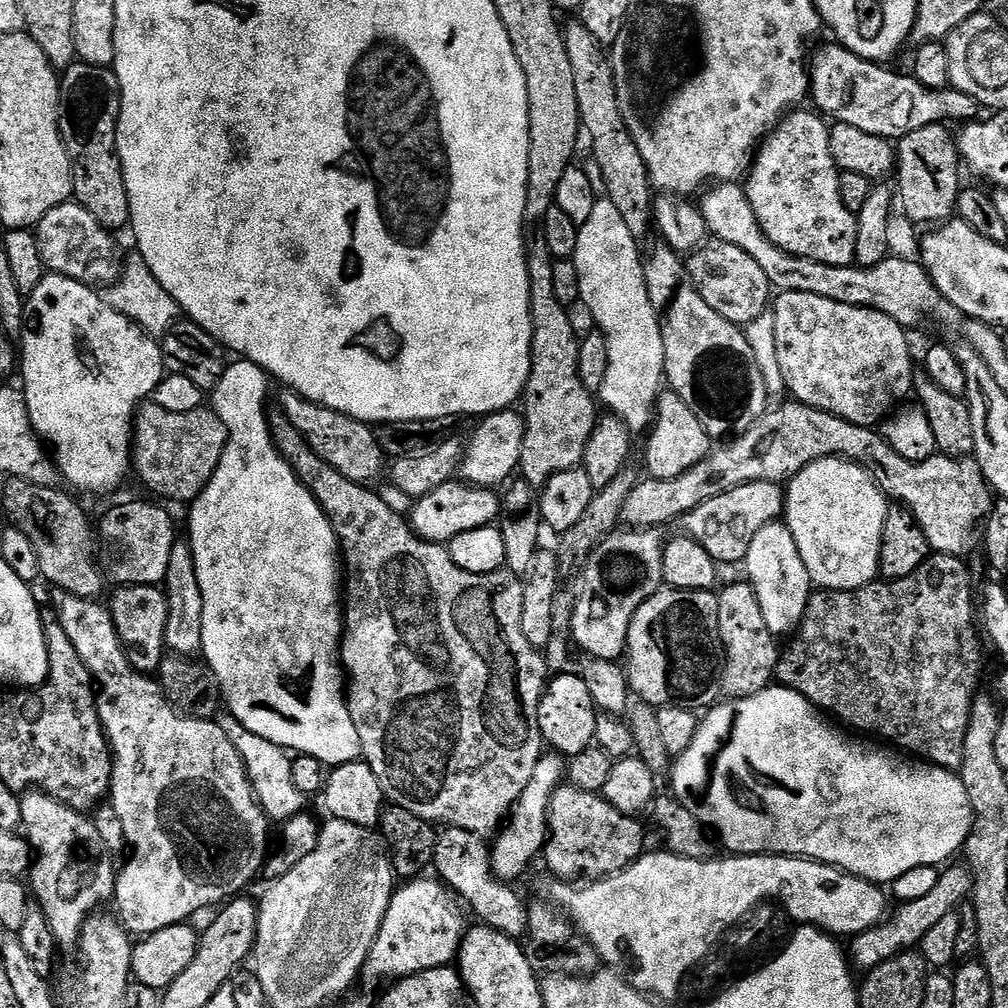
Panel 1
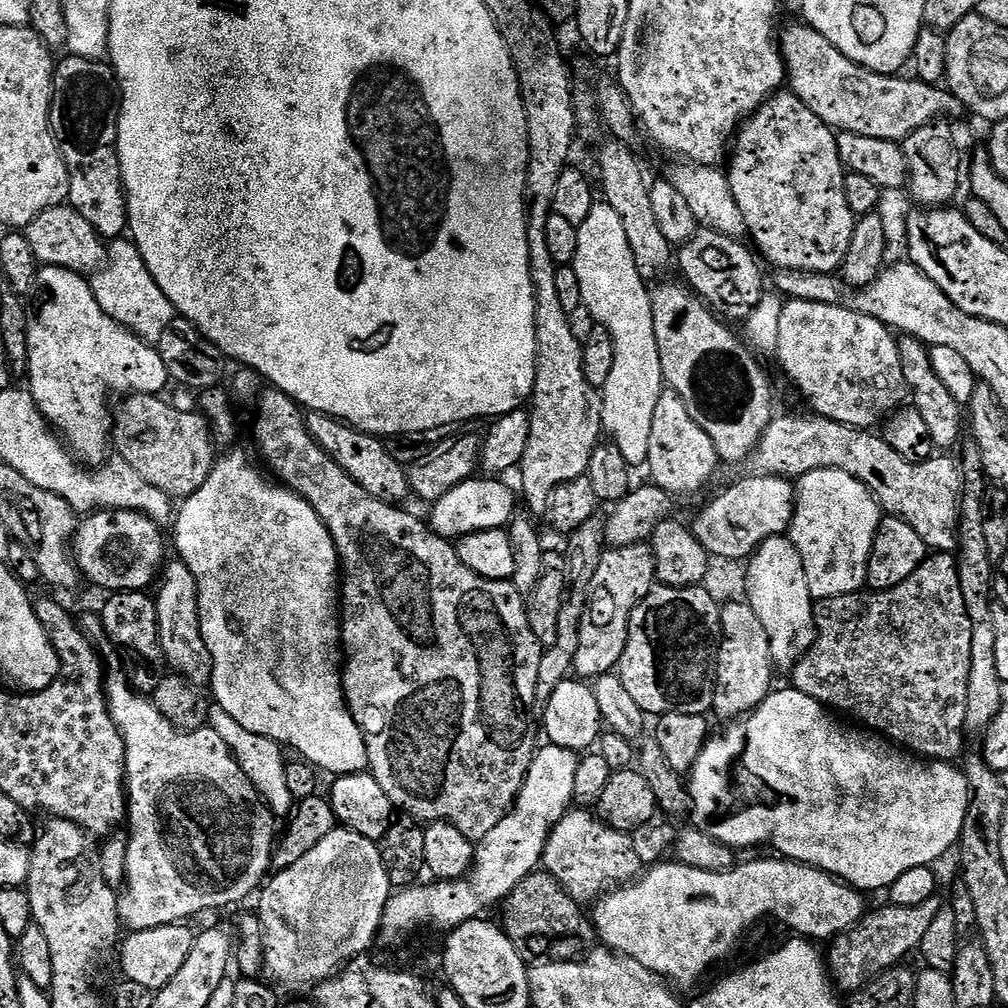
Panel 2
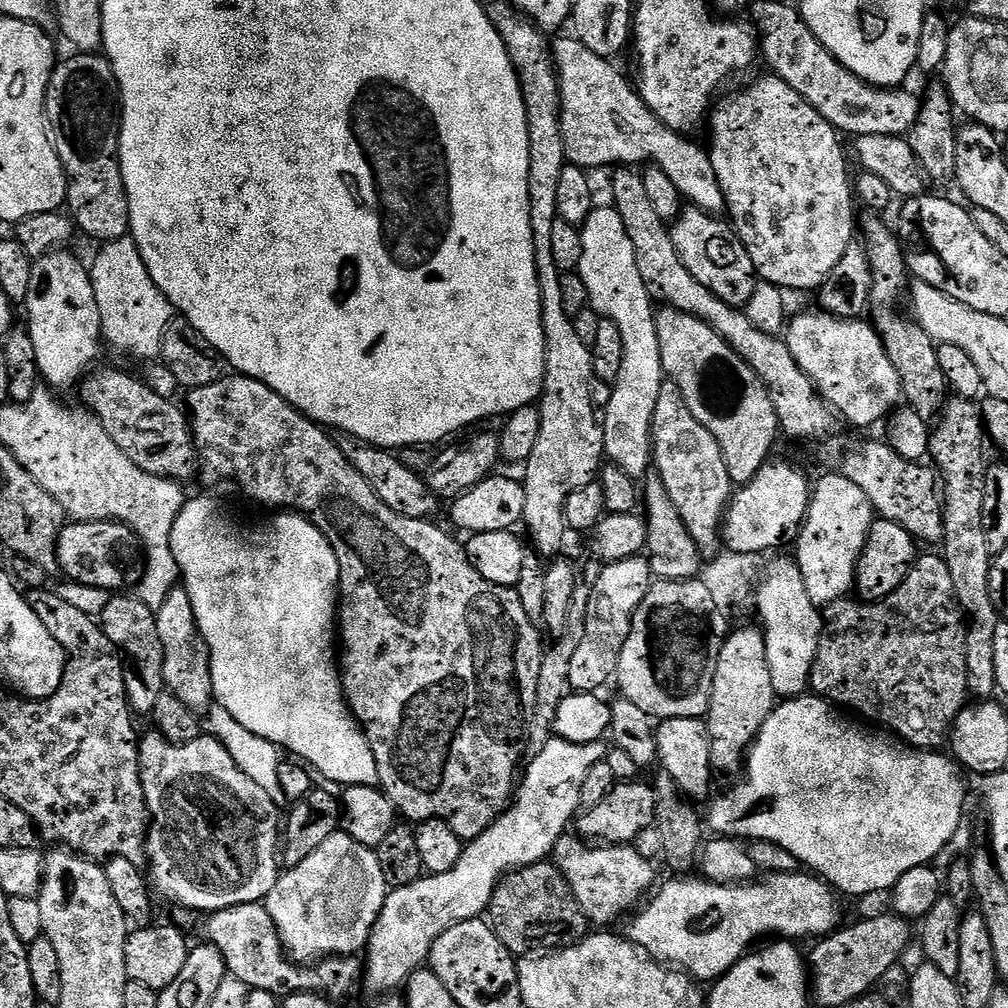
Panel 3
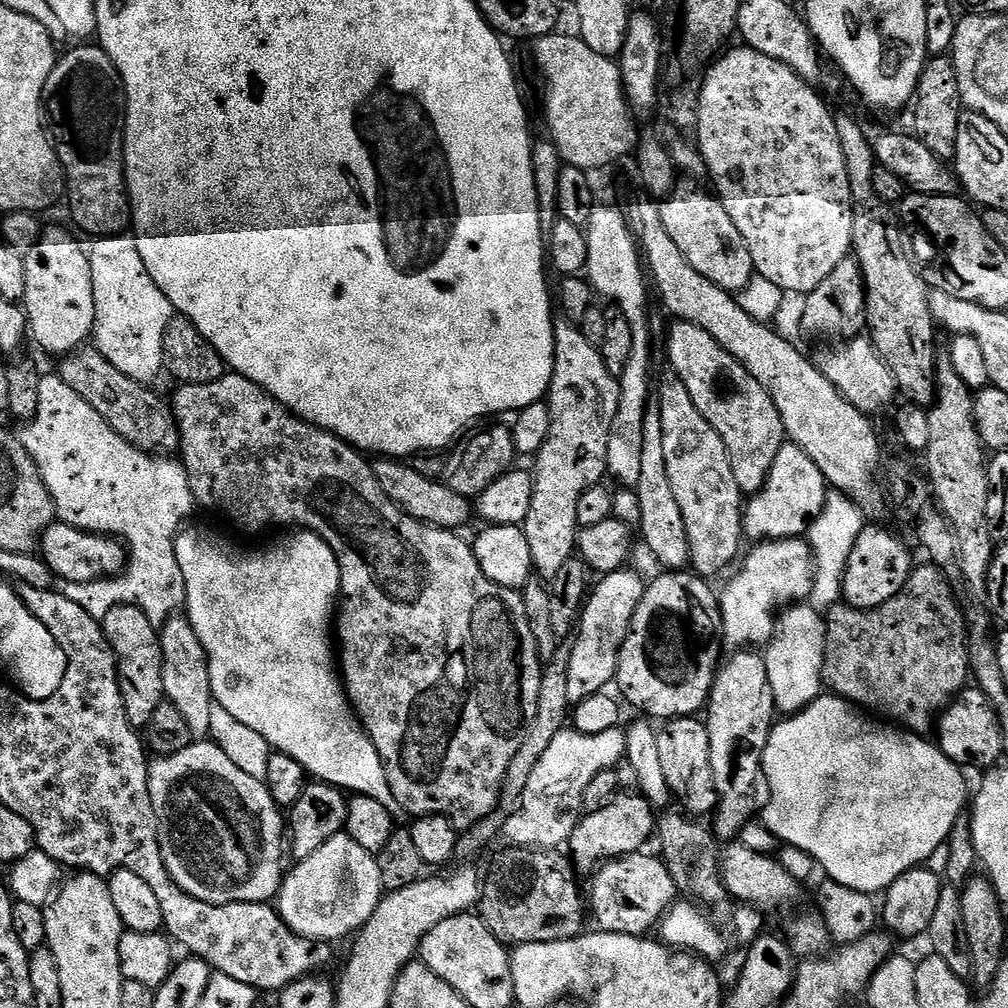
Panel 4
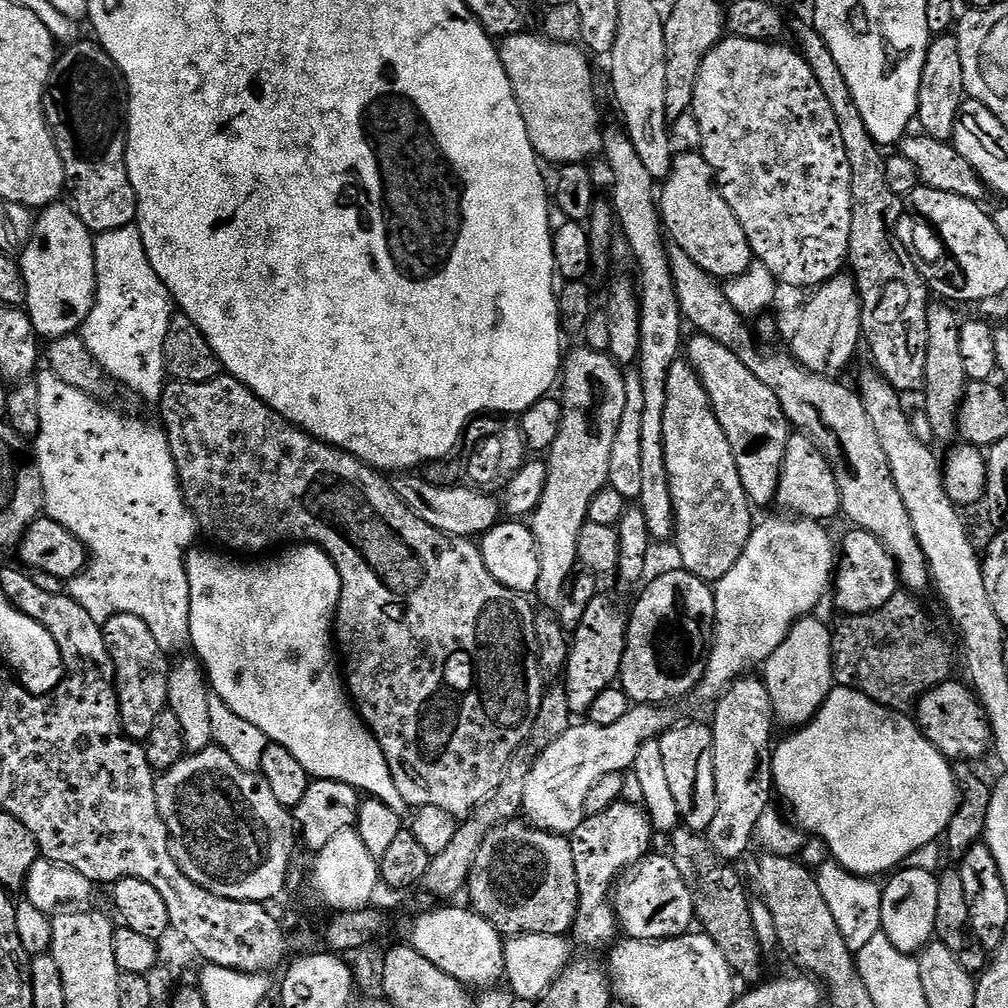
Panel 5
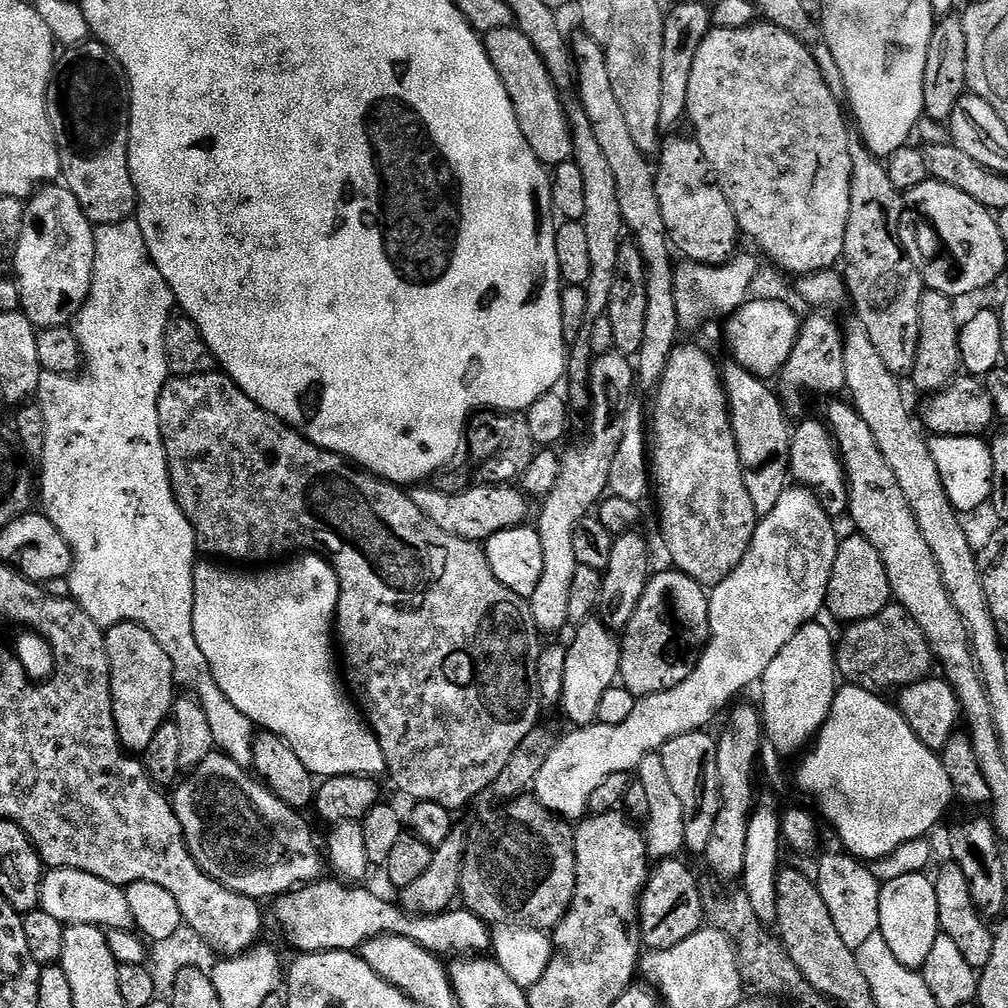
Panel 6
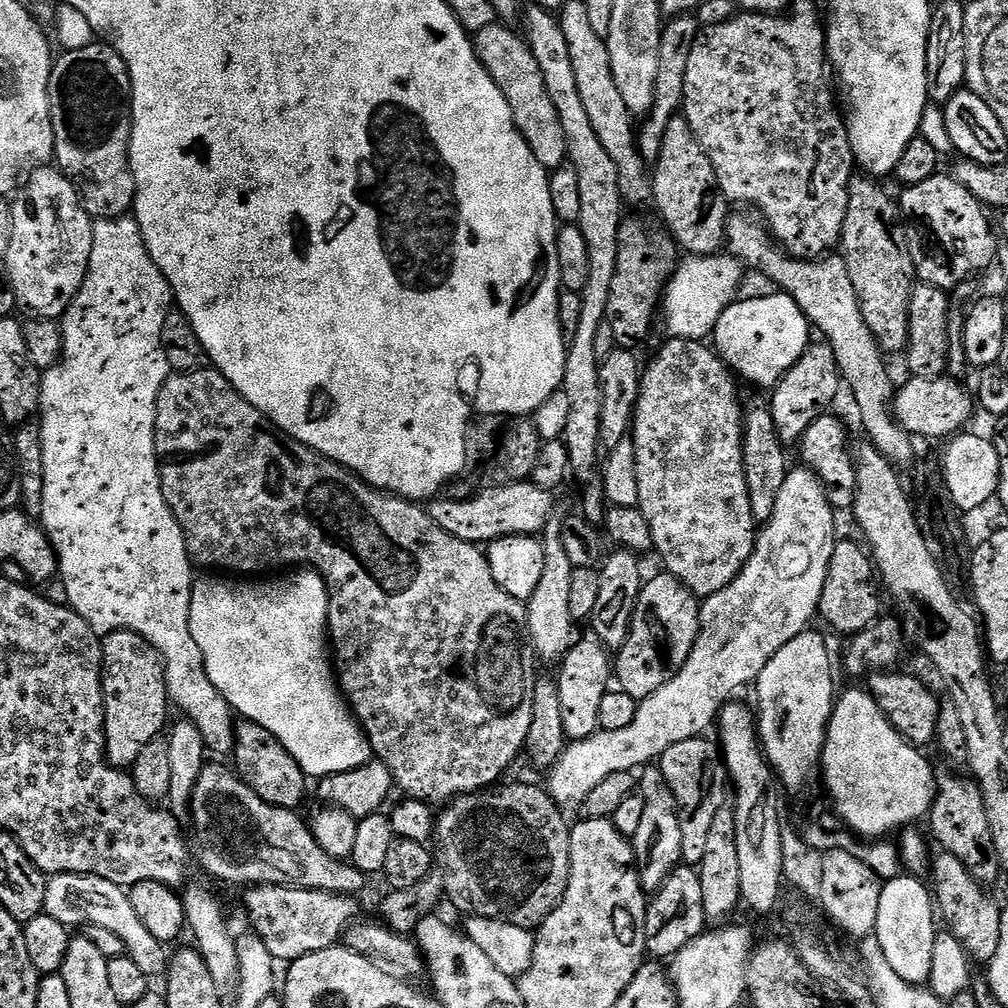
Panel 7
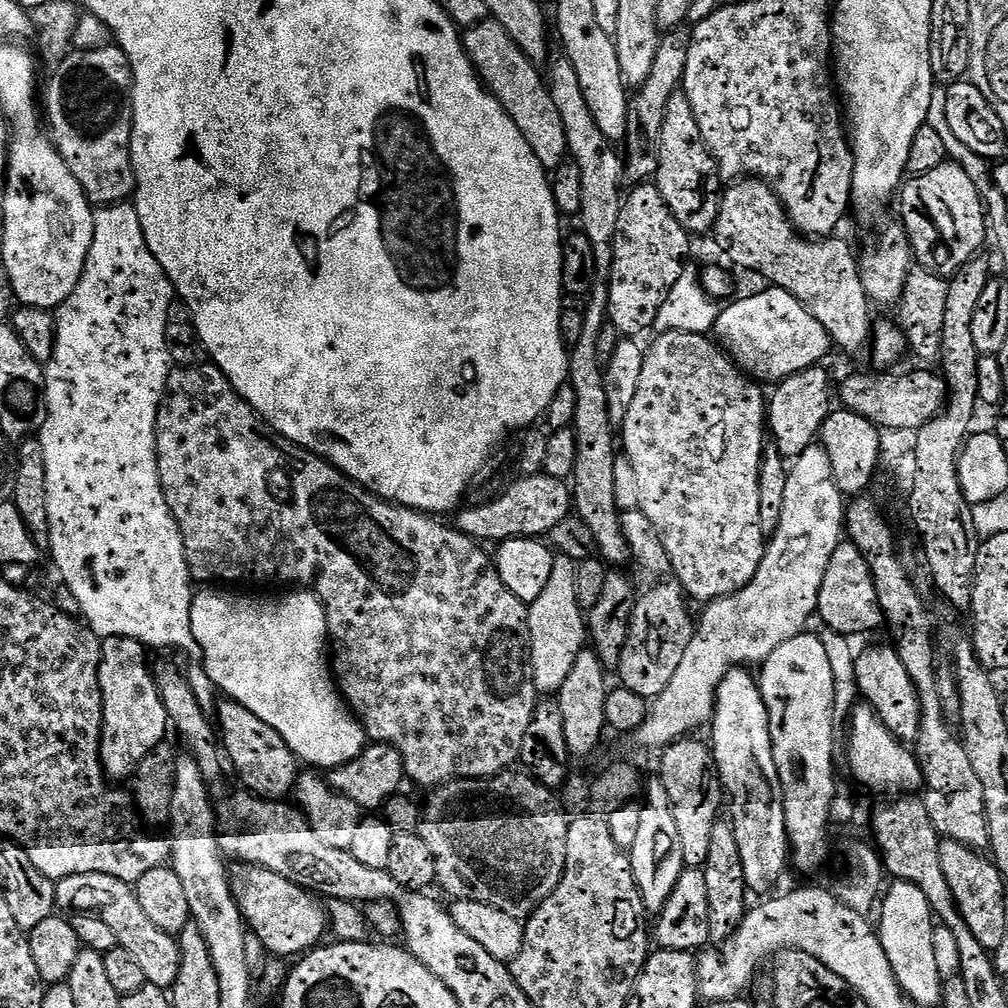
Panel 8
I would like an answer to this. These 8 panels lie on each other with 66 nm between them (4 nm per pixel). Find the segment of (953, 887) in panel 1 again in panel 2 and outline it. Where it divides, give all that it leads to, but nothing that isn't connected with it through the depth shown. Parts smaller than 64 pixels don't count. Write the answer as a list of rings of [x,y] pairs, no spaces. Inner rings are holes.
[[[935,894],[921,905],[912,906],[888,902],[885,903],[885,908],[876,908],[873,912],[872,909],[865,911],[859,924],[835,937],[827,945],[829,948],[826,967],[833,985],[844,994],[860,992],[862,986],[866,986],[886,970],[903,965],[907,961],[904,959],[919,949],[922,938],[934,923],[934,918],[938,918],[942,907],[940,898]]]

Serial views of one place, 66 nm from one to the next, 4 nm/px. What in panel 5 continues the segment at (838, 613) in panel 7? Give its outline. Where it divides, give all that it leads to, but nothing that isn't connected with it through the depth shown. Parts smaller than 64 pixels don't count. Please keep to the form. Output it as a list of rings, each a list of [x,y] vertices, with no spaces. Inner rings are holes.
[[[853,527],[838,540],[838,559],[834,564],[834,575],[830,585],[830,598],[836,608],[844,616],[857,616],[878,610],[878,606],[886,606],[890,598],[901,587],[900,575],[896,573],[896,559],[866,530]]]

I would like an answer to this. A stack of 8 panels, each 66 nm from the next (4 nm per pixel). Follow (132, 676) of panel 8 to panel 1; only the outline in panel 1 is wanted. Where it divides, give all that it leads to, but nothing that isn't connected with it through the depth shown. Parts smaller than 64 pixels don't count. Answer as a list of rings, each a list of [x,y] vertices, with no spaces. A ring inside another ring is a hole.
[[[130,584],[115,589],[110,611],[114,630],[123,642],[131,662],[138,672],[145,674],[159,673],[160,663],[166,655],[166,610],[165,589],[155,584]]]

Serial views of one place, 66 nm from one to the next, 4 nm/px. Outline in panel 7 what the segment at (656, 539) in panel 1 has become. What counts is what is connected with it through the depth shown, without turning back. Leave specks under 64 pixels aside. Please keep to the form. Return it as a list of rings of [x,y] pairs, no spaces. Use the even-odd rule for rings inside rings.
[[[588,634],[585,640],[584,637],[577,639],[571,650],[564,656],[559,668],[558,698],[562,702],[562,726],[564,727],[565,737],[569,741],[590,738],[600,728],[598,710],[602,710],[602,698],[610,691],[608,679],[611,681],[614,676],[614,664],[610,659],[609,649],[605,648],[604,643],[601,640],[597,640],[595,635]]]

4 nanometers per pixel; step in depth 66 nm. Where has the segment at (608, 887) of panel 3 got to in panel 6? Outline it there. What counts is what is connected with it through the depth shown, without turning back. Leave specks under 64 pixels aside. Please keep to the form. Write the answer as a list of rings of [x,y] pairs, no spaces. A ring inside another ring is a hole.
[[[680,858],[659,861],[651,869],[644,890],[638,897],[638,931],[645,949],[654,952],[670,950],[670,946],[678,946],[678,942],[686,942],[686,938],[690,938],[702,927],[702,895],[700,896],[700,890],[696,886],[695,876],[682,861],[683,859]]]

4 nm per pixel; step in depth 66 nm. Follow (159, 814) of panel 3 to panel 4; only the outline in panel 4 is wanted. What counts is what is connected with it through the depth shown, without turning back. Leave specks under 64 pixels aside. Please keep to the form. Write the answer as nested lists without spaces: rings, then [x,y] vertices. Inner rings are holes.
[[[193,742],[188,745],[186,750],[182,750],[173,756],[156,758],[148,766],[148,785],[150,786],[150,798],[154,806],[154,814],[158,818],[160,827],[160,849],[162,858],[166,862],[166,870],[170,878],[186,894],[198,898],[207,904],[237,904],[238,902],[250,902],[251,904],[263,904],[271,901],[280,891],[282,883],[282,871],[280,872],[280,863],[286,860],[286,820],[282,815],[281,809],[274,802],[267,784],[258,778],[250,778],[250,774],[245,774],[243,770],[238,770],[226,754],[217,744],[211,742]]]

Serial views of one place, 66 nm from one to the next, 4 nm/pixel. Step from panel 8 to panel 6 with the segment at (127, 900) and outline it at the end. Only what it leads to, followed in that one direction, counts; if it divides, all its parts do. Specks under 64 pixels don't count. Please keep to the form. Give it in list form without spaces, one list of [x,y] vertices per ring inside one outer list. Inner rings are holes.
[[[48,868],[44,874],[44,880],[40,883],[40,907],[39,911],[58,918],[62,925],[89,924],[95,928],[110,929],[133,927],[132,915],[126,902],[125,889],[118,884],[111,884],[102,878],[94,878],[94,874],[86,874],[82,870],[73,868]]]

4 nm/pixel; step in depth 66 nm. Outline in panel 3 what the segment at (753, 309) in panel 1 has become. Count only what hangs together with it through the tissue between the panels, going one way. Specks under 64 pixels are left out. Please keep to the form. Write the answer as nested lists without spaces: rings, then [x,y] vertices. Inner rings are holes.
[[[688,206],[676,217],[670,231],[678,250],[678,258],[682,258],[686,270],[690,270],[690,274],[694,274],[694,278],[698,278],[698,282],[702,282],[706,290],[718,294],[722,302],[735,308],[743,309],[748,306],[744,304],[751,302],[752,295],[756,292],[756,284],[758,285],[758,277],[754,262],[750,262],[750,254],[746,254],[746,246],[731,223],[724,221],[723,224],[713,213]]]

